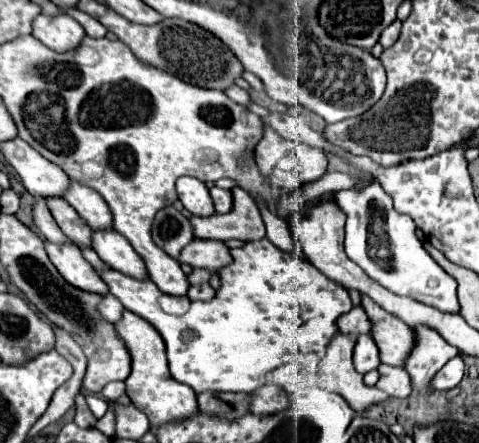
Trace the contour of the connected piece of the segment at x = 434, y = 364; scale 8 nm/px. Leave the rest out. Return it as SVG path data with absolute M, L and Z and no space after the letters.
M415 327L417 331L417 345L407 357L405 369L411 375L413 389L421 395L429 393L429 381L433 381L433 375L451 359L457 355L457 349L453 349L445 339L429 329L429 327Z

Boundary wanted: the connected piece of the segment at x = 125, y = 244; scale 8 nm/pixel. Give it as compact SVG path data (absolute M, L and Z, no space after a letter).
M95 231L93 249L111 269L117 269L129 277L139 277L141 281L149 279L149 273L145 273L145 263L129 245L129 241L117 231Z

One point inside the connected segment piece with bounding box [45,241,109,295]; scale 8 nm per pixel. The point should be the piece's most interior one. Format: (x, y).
(69, 260)

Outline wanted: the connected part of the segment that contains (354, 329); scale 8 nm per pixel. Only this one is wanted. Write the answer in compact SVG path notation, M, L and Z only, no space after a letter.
M353 307L349 313L341 315L337 319L337 327L341 333L351 335L351 337L361 335L361 333L371 333L371 321L363 307Z

